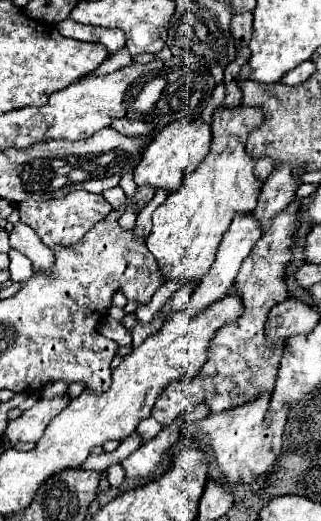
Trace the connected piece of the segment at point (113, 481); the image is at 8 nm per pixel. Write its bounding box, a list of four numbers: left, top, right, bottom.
[107,464,125,487]

